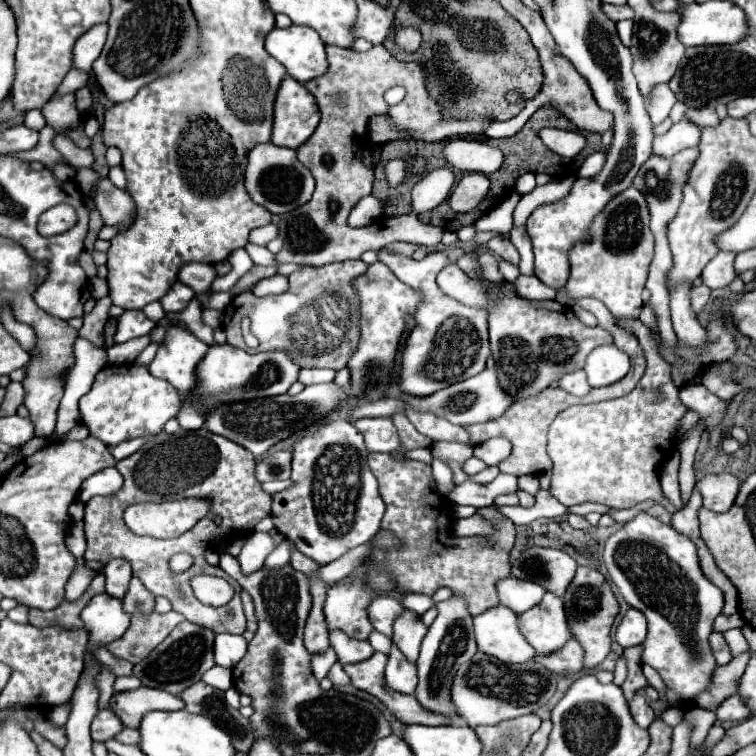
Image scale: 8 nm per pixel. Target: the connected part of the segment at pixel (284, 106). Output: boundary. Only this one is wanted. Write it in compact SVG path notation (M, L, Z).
M286 75L276 97L272 143L278 147L298 149L310 139L318 121L320 111L314 95L308 93L302 83L294 81L294 77Z

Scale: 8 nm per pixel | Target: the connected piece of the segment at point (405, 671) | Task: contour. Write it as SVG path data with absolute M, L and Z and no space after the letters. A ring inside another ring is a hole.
M392 643L392 649L388 653L388 663L386 663L386 683L400 693L412 695L416 689L416 663L408 661L402 651Z

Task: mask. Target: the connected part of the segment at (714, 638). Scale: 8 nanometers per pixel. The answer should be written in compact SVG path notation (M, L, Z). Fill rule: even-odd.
M712 633L708 641L710 641L710 649L712 649L714 657L716 657L716 663L726 665L732 659L732 655L730 655L730 649L728 649L722 633Z

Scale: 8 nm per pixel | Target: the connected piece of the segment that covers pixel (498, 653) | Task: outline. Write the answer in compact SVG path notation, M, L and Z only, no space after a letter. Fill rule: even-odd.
M504 605L478 615L474 631L478 649L504 663L526 663L536 657L534 647L518 629L518 615Z

